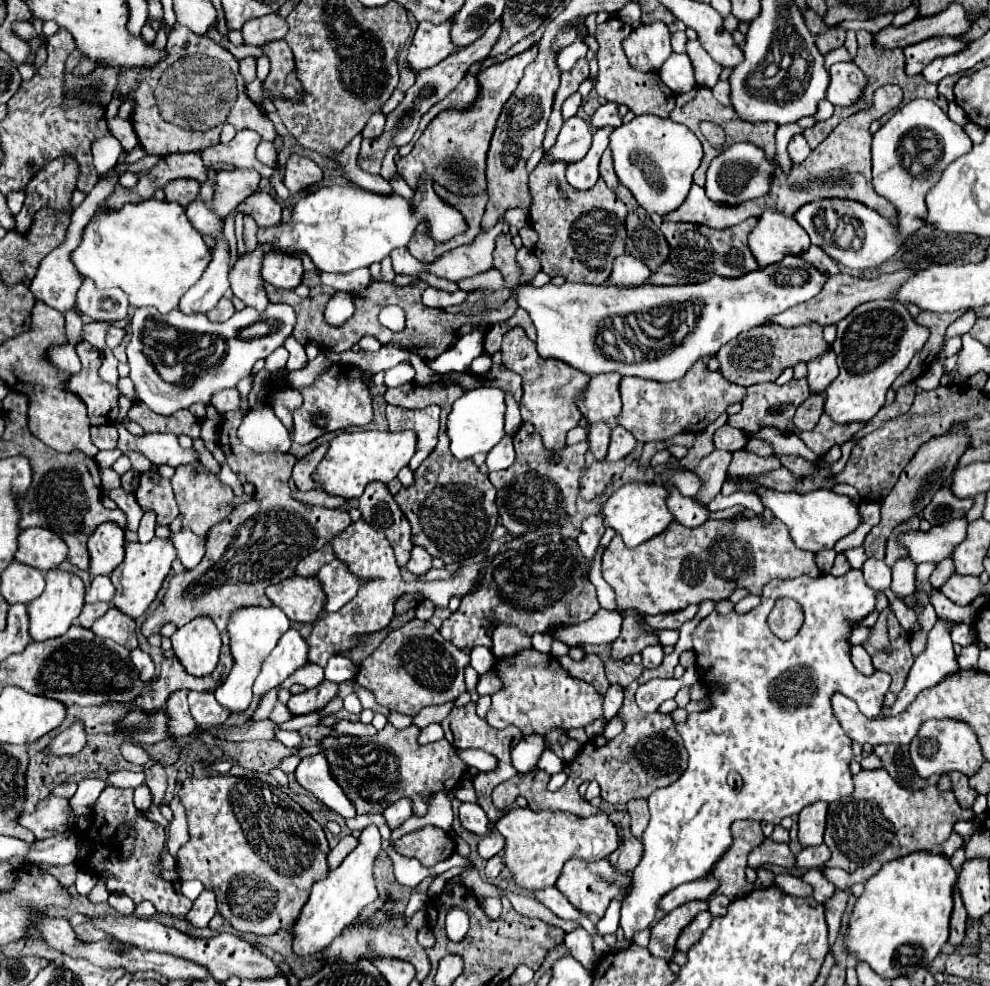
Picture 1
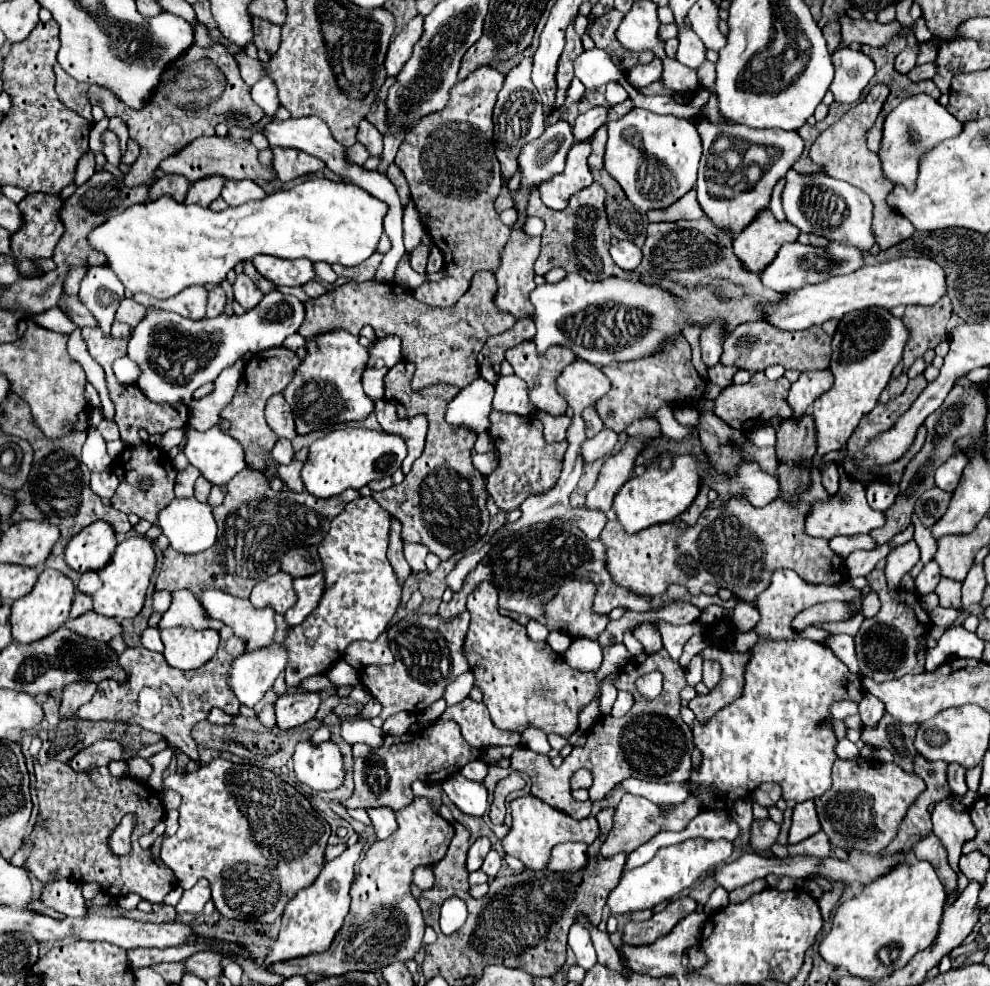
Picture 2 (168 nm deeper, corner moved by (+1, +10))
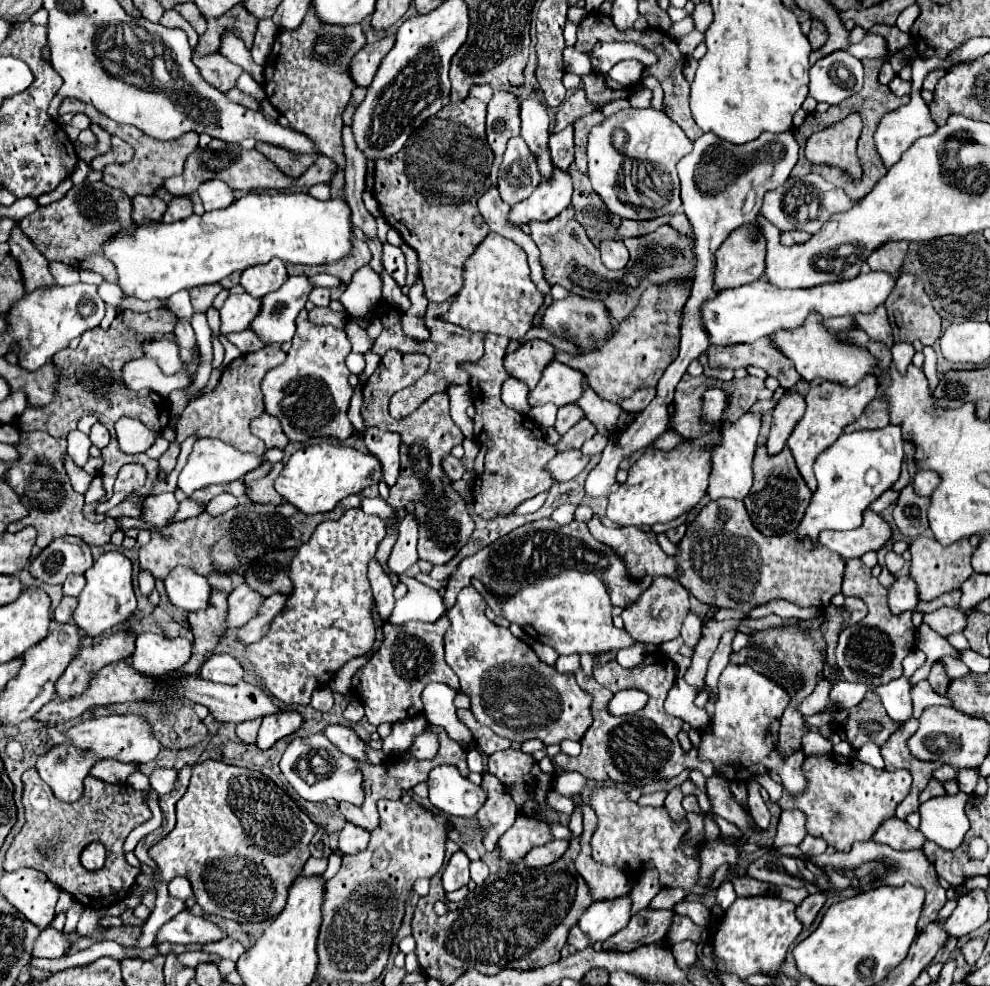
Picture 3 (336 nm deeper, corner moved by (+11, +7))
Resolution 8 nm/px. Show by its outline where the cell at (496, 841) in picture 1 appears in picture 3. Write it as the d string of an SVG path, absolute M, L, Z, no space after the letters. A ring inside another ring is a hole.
M458 851L450 857L444 873L442 873L442 885L444 891L456 891L462 885L470 881L470 859L464 851Z

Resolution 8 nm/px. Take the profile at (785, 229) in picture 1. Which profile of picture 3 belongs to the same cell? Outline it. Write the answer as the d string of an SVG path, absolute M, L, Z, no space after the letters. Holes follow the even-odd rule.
M752 225L740 227L736 231L732 231L732 235L720 245L720 249L716 251L716 275L714 275L714 283L718 289L734 289L734 287L742 287L746 283L758 281L764 275L766 269L766 239L762 233L756 235L756 239L752 239Z

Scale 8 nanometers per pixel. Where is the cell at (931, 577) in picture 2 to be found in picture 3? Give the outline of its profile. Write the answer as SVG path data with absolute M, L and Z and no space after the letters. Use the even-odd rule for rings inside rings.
M908 575L896 579L896 583L888 589L888 605L892 605L892 613L912 611L920 603L916 581Z

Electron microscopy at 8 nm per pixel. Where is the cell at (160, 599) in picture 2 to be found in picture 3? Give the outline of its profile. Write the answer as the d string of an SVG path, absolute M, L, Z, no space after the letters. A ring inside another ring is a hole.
M140 571L138 583L140 583L140 593L144 597L150 597L150 593L154 591L154 579L152 579L152 575L148 575L148 571Z

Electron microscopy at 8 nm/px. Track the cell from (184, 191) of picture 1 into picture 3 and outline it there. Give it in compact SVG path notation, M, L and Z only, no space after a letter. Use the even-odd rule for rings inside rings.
M136 195L132 203L134 203L132 211L134 223L142 223L144 219L162 219L166 211L166 203L156 195Z

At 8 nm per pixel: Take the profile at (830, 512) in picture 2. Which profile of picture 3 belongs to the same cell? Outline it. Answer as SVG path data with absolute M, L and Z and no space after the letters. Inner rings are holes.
M872 509L864 511L864 521L852 531L820 531L818 541L842 559L854 559L866 551L878 551L892 537L890 525Z

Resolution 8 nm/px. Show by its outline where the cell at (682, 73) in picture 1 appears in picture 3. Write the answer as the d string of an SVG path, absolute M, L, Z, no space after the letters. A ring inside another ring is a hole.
M636 59L620 61L608 71L608 75L624 87L636 87L642 81L642 73L644 73L644 65L638 63Z

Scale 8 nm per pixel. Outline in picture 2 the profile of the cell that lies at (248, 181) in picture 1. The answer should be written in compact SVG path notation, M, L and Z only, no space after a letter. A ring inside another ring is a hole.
M212 176L212 178L204 178L198 180L190 186L190 192L186 194L184 204L200 204L200 206L210 206L212 200L216 200L220 196L222 184L226 180L222 176Z

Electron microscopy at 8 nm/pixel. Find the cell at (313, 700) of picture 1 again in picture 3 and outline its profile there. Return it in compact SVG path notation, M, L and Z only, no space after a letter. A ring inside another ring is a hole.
M282 709L282 711L276 711L276 715L274 713L266 715L262 719L256 743L262 749L270 749L278 739L298 731L300 725L302 725L302 715L292 709Z

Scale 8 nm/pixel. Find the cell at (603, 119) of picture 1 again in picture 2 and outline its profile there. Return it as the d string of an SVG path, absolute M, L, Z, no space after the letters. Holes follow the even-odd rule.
M592 108L584 114L580 114L572 126L574 132L574 142L582 142L588 140L592 136L592 132L596 132L602 124L606 124L608 120L608 110L606 108Z

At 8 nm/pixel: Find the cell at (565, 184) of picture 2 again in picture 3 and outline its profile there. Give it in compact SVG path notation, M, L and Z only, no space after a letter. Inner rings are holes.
M554 167L550 179L540 183L540 187L528 199L512 207L510 219L516 225L524 225L530 221L548 221L570 205L572 191L574 189L570 173Z

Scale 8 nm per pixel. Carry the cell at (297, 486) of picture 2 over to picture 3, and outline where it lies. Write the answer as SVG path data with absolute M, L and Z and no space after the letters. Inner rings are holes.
M264 461L260 467L256 467L256 471L250 471L248 475L244 475L248 497L252 501L256 501L256 503L274 503L274 505L280 505L284 499L274 489L274 481L276 481L276 477L280 475L282 469L284 469L282 461L280 463Z

